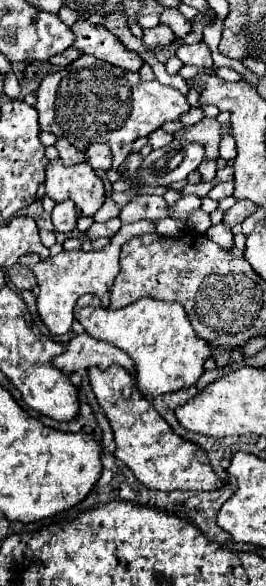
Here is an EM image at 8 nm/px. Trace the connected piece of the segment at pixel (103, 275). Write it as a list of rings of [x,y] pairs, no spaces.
[[[138,220],[134,224],[122,224],[122,228],[118,230],[118,234],[114,236],[114,244],[106,246],[104,250],[98,252],[84,252],[84,250],[74,250],[74,252],[66,252],[62,250],[58,256],[50,256],[48,260],[40,260],[36,254],[26,254],[20,258],[20,264],[30,268],[38,280],[38,296],[36,296],[36,308],[38,308],[38,316],[42,318],[42,322],[46,324],[46,328],[52,334],[66,334],[72,328],[74,322],[74,314],[72,308],[76,304],[76,300],[82,294],[94,294],[100,298],[102,306],[108,308],[108,298],[110,298],[110,288],[112,282],[120,270],[118,266],[118,252],[120,246],[124,242],[128,242],[132,236],[140,236],[140,234],[156,234],[154,222],[152,220]]]

